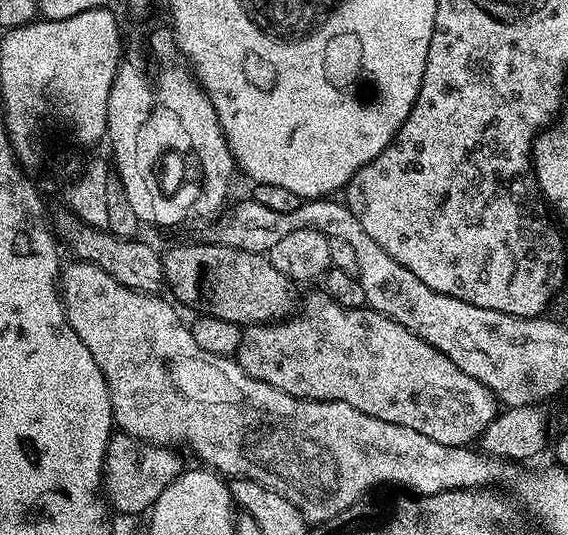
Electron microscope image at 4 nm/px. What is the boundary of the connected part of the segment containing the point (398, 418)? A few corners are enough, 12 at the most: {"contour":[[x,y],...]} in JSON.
{"contour":[[324,291],[242,332],[235,360],[472,446],[499,402],[395,319]]}

